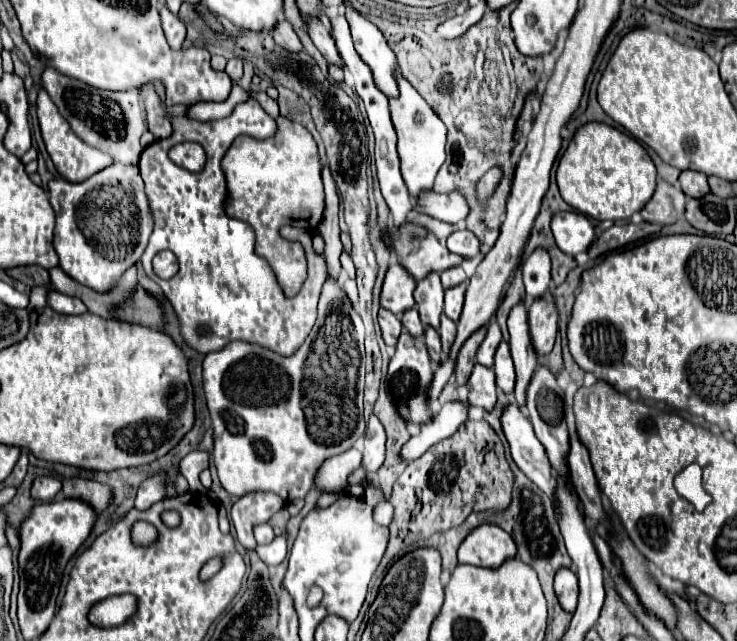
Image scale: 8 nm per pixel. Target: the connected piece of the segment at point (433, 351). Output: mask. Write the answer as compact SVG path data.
M433 327L425 329L425 343L427 343L427 349L429 349L431 361L435 365L439 365L439 361L441 361L441 339L439 339L439 333Z

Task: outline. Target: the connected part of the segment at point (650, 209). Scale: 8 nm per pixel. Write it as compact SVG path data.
M659 181L653 197L639 213L649 223L669 225L669 223L675 223L685 213L685 201L687 197L683 189L677 189L667 181Z

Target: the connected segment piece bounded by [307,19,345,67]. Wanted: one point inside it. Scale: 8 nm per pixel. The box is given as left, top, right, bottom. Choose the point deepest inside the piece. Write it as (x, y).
(320, 30)

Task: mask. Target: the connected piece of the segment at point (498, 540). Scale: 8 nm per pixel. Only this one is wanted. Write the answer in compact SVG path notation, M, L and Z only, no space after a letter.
M481 525L469 533L459 547L459 563L487 569L501 567L507 559L517 555L515 541L497 525Z

